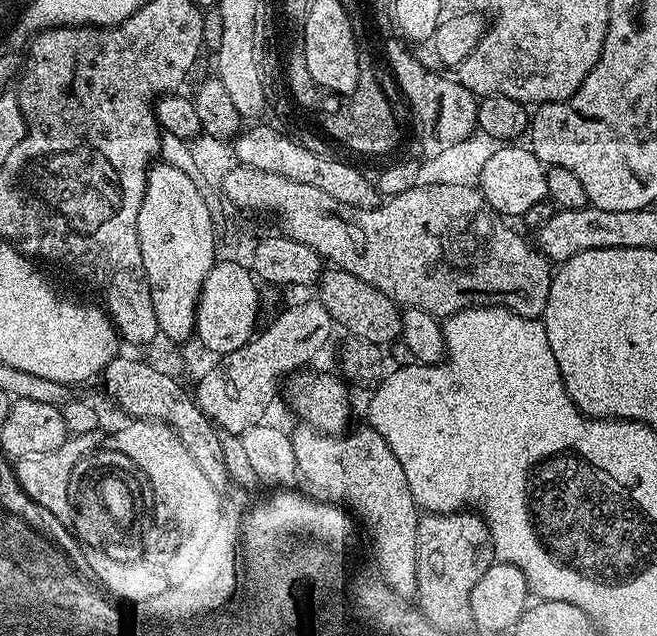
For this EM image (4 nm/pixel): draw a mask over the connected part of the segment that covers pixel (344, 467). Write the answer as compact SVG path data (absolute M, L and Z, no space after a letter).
M307 426L299 427L291 429L290 435L297 458L299 479L305 484L303 487L318 500L346 508L358 521L359 527L368 531L368 540L372 543L371 559L380 568L382 578L389 584L390 589L403 597L415 597L416 527L421 513L417 509L415 498L410 494L410 482L406 482L402 462L394 458L394 450L390 450L390 446L386 446L386 440L367 426L356 429L353 427L343 434L329 434Z

